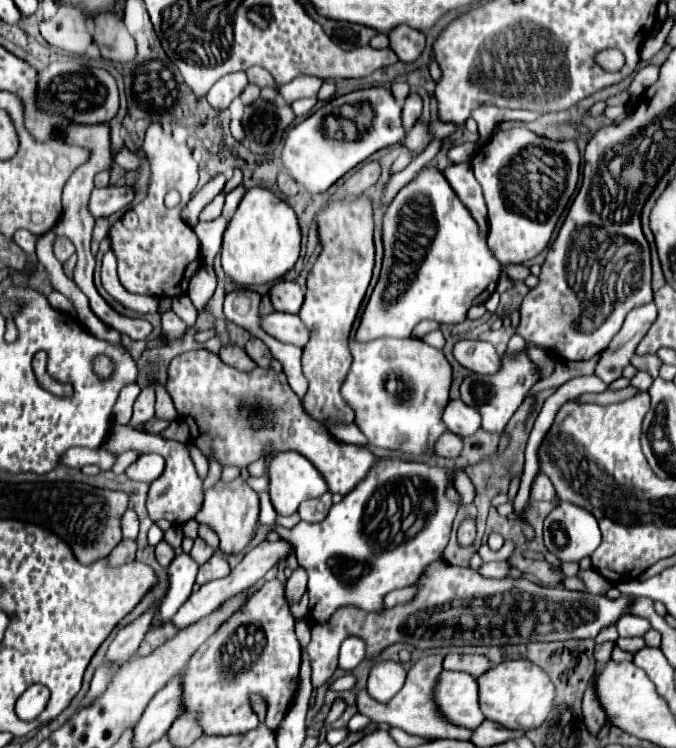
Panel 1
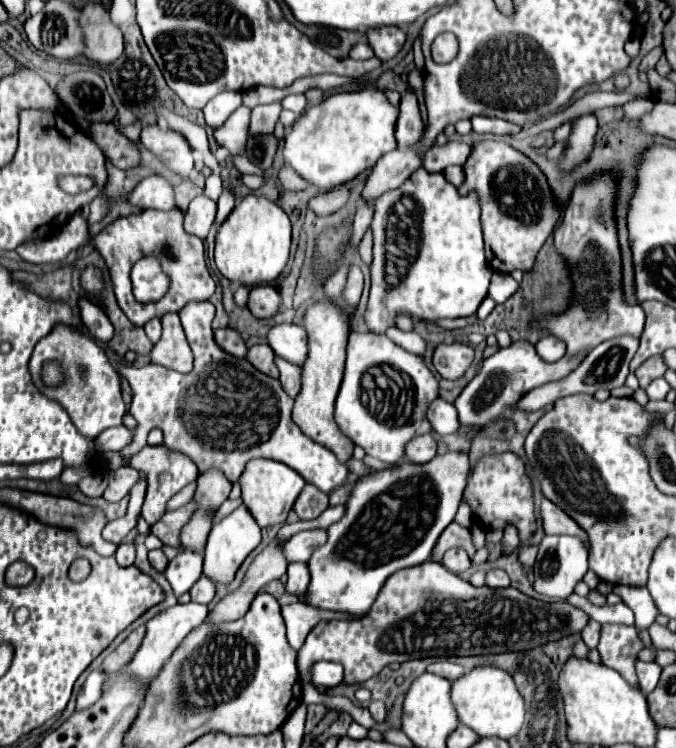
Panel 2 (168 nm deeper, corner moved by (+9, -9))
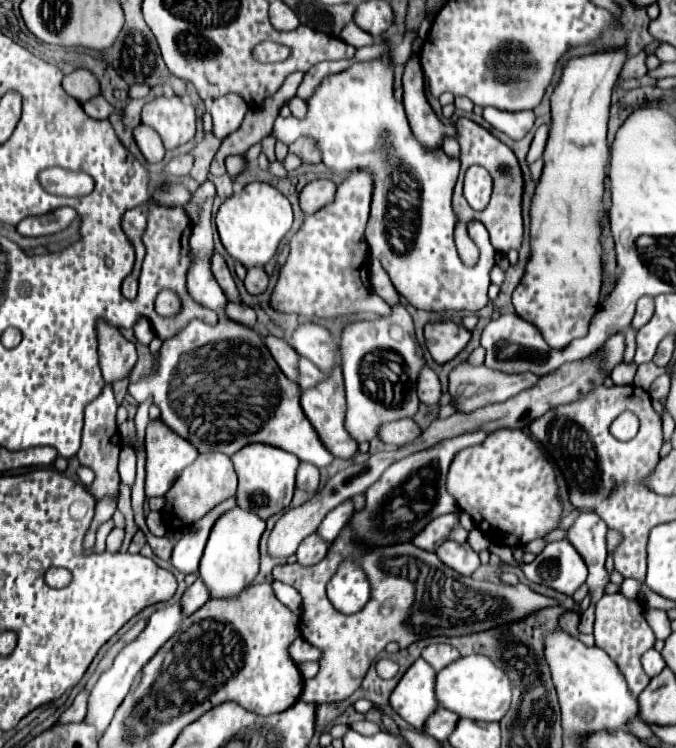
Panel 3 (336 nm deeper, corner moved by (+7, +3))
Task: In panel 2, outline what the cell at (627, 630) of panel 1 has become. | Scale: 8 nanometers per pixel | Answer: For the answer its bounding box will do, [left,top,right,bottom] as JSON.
[614,586,660,628]

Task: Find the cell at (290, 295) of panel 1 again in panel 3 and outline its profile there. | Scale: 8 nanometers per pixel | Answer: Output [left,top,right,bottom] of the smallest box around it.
[244,268,268,296]

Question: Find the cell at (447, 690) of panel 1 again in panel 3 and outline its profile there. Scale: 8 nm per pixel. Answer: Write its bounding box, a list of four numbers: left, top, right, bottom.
[390,658,440,730]

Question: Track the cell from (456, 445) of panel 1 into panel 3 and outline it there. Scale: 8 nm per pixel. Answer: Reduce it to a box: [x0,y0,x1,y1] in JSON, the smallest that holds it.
[380,418,422,446]

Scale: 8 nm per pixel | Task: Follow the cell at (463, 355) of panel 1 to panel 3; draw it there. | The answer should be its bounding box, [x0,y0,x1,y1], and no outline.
[424,322,472,364]

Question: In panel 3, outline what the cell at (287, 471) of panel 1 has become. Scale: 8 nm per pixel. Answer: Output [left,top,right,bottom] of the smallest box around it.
[232,444,300,520]

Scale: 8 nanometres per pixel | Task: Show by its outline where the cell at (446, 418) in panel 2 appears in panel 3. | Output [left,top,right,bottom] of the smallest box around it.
[418,368,442,406]

